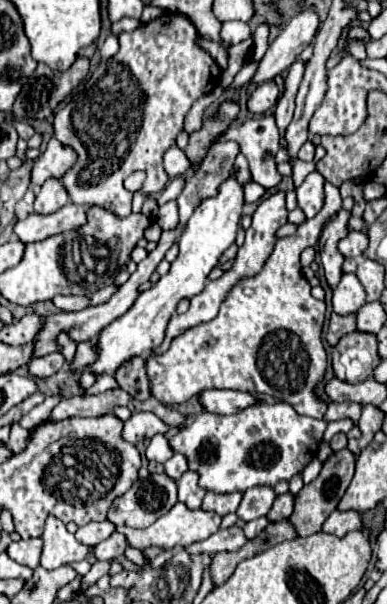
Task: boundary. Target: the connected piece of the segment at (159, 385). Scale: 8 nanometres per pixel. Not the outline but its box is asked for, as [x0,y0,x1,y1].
[146,181,342,419]

